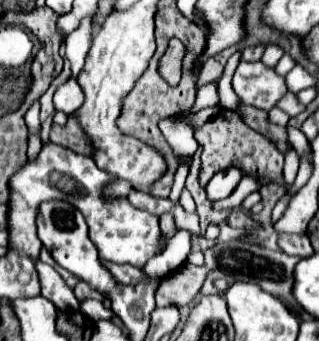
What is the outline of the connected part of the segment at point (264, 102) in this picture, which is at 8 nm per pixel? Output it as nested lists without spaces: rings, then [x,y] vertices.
[[[240,61],[232,87],[246,105],[266,111],[276,107],[276,103],[288,93],[284,77],[280,77],[272,67],[266,67],[262,61]]]

